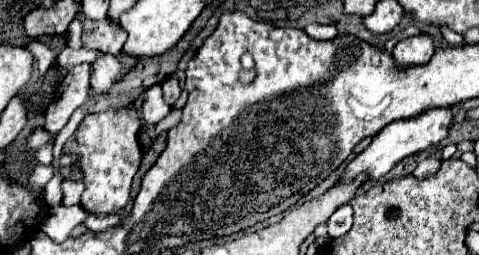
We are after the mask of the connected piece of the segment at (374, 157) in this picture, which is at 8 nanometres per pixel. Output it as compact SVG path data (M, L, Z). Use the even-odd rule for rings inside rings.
M429 108L427 112L415 116L415 118L409 118L409 120L397 120L397 122L391 122L387 124L371 142L371 146L361 152L353 162L349 162L347 170L341 174L339 182L347 182L347 180L353 180L357 174L367 174L369 180L377 180L381 176L385 176L399 160L415 154L415 152L421 152L425 148L431 148L435 144L439 144L443 138L447 138L449 134L449 128L453 124L453 110L451 108Z

